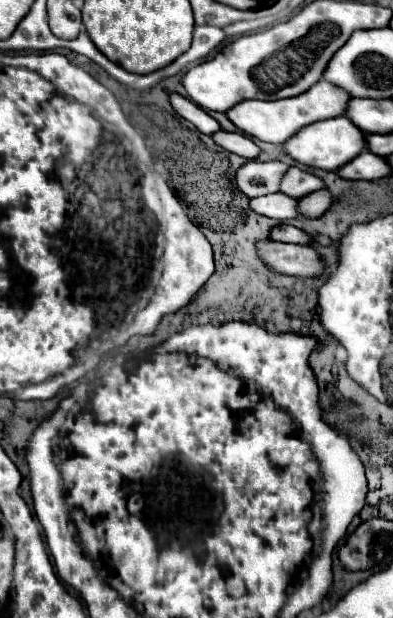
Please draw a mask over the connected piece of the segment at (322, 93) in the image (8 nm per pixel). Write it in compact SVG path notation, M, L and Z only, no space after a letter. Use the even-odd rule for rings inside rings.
M319 80L319 84L315 84L313 88L309 88L307 92L303 92L295 98L285 98L285 100L275 100L275 102L245 100L245 102L237 104L235 108L231 108L227 112L227 116L247 136L263 140L263 142L283 144L291 136L295 136L301 128L305 128L313 122L343 116L345 114L345 104L349 104L349 100L351 100L349 92L345 92L343 88L335 88L335 84L329 84L327 80Z

